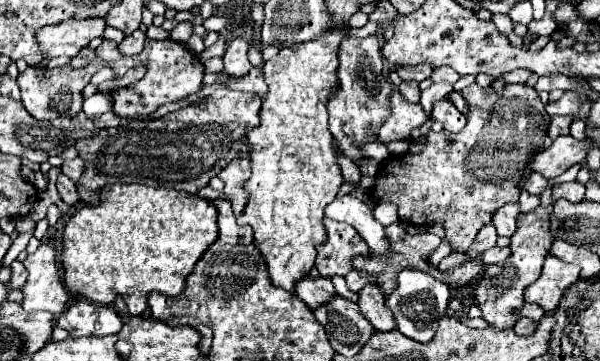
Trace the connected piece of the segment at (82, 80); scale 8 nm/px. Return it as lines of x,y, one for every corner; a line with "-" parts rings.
99,57
89,67
83,67
83,69
73,69
71,65
53,67
53,69
27,67
17,77
17,83
21,87
21,103
25,105
25,109
29,111
31,117
43,119
43,121
53,121
59,115
77,115
83,107
83,89
85,89
85,85
103,67
109,67
109,65

